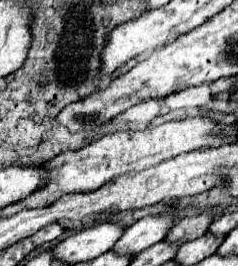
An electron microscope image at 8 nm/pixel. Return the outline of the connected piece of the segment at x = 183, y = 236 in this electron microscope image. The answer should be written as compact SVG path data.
M202 212L198 216L186 216L186 218L180 218L174 228L170 230L166 242L190 242L190 240L196 240L200 236L204 236L210 228L210 222L214 222L216 214L210 214L210 212Z

